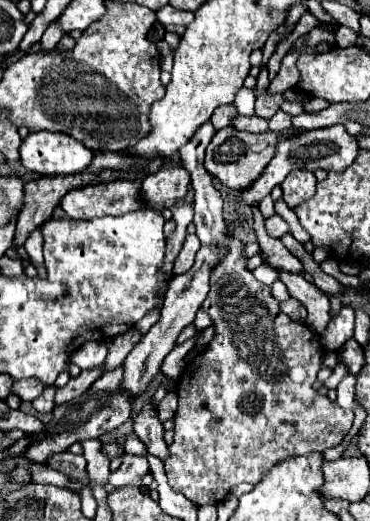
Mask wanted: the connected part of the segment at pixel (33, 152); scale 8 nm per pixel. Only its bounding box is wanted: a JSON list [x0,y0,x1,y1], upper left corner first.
[20,131,94,175]

